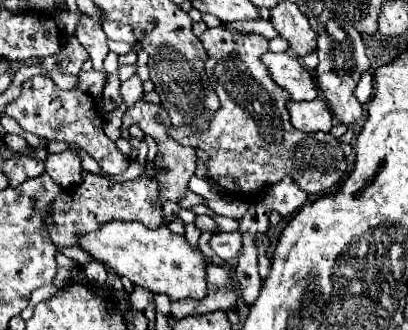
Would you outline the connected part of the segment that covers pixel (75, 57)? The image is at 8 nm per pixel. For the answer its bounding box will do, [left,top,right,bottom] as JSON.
[40,36,88,74]

